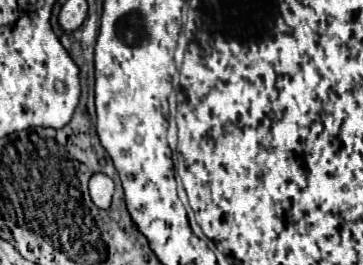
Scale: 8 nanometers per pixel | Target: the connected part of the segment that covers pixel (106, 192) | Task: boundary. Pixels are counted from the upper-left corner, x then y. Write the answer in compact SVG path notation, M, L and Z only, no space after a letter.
M96 173L90 179L90 197L100 209L108 209L110 207L112 193L114 193L114 183L104 173Z

